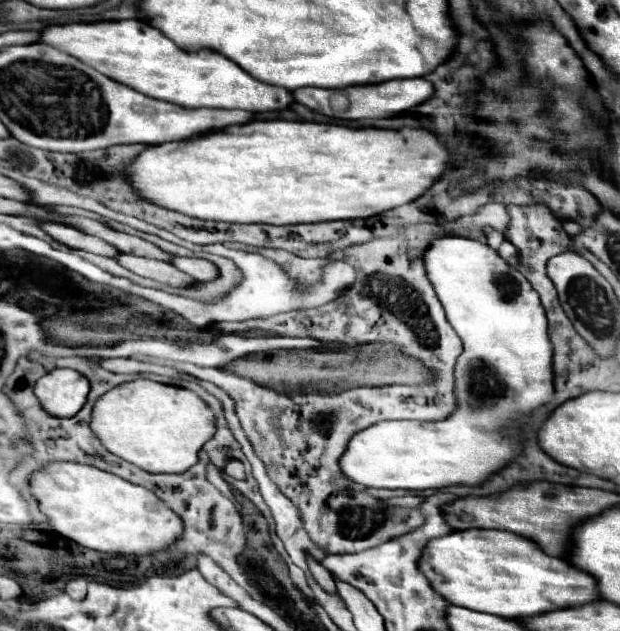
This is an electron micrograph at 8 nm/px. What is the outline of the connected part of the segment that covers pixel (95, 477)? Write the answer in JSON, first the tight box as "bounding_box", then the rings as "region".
{"bounding_box":[30,461,182,555],"region":[[[52,461],[32,473],[30,493],[36,497],[40,511],[48,517],[48,525],[54,533],[58,533],[60,537],[70,539],[82,547],[94,549],[94,551],[150,555],[150,553],[156,553],[156,551],[172,545],[182,533],[182,521],[178,519],[178,515],[174,515],[166,507],[166,503],[160,503],[160,499],[156,495],[152,495],[144,487],[126,483],[124,479],[118,479],[116,475],[110,475],[110,473],[90,467],[90,465]]]}

